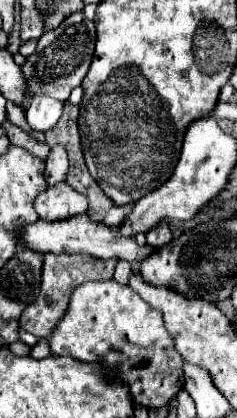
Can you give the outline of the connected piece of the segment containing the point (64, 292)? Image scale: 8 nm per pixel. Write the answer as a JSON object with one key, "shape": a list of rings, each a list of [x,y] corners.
{"shape":[[[44,254],[44,270],[42,270],[42,290],[36,302],[32,302],[20,316],[20,326],[34,334],[36,338],[46,338],[52,332],[56,320],[64,316],[64,308],[68,304],[68,296],[72,288],[86,284],[90,280],[110,280],[114,274],[116,260],[96,260],[92,256],[66,256],[66,254]]]}

